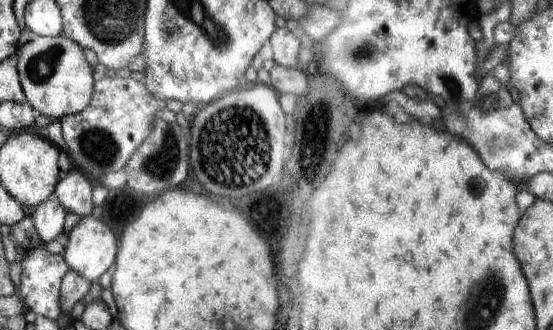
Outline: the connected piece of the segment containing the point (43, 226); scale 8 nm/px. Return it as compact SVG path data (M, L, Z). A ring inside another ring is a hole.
M54 197L39 204L36 210L34 210L31 219L33 220L40 240L47 243L60 236L64 230L66 214L67 210Z

